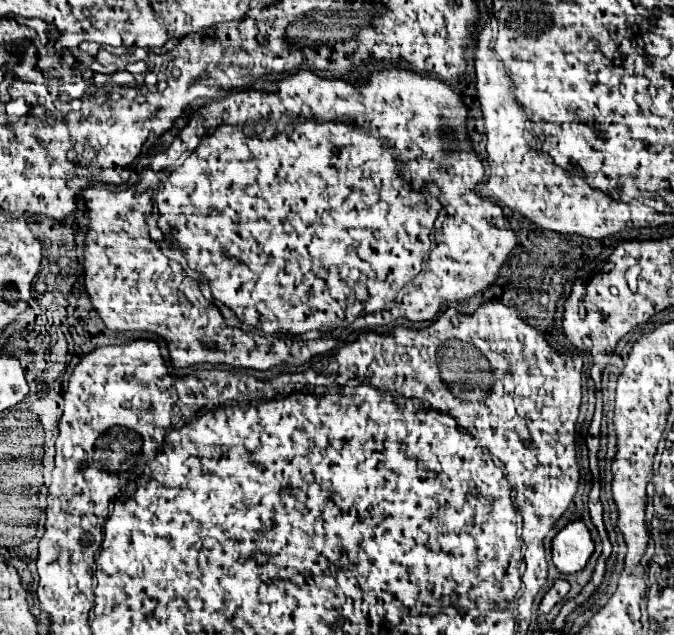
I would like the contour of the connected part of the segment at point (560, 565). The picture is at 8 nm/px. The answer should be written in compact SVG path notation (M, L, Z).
M581 520L567 524L553 538L553 562L559 572L575 574L587 566L587 560L595 552L595 542Z

